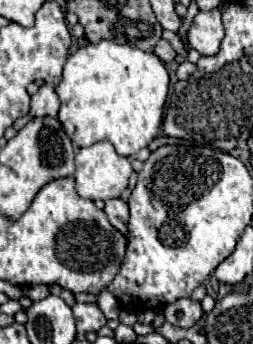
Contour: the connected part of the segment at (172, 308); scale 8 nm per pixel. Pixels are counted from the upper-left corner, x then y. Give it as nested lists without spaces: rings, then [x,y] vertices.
[[[180,298],[174,304],[168,304],[164,308],[164,318],[166,322],[180,326],[180,328],[190,328],[202,318],[202,306],[200,302],[192,302],[190,298]]]

